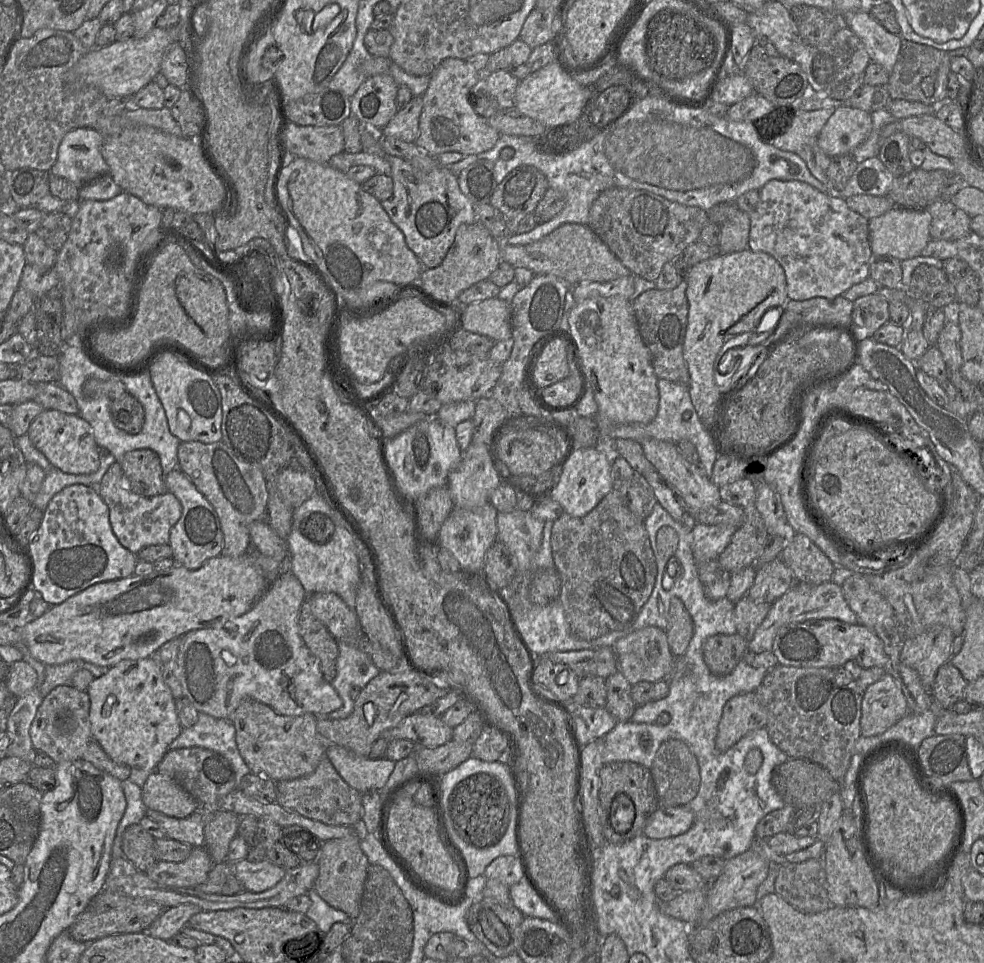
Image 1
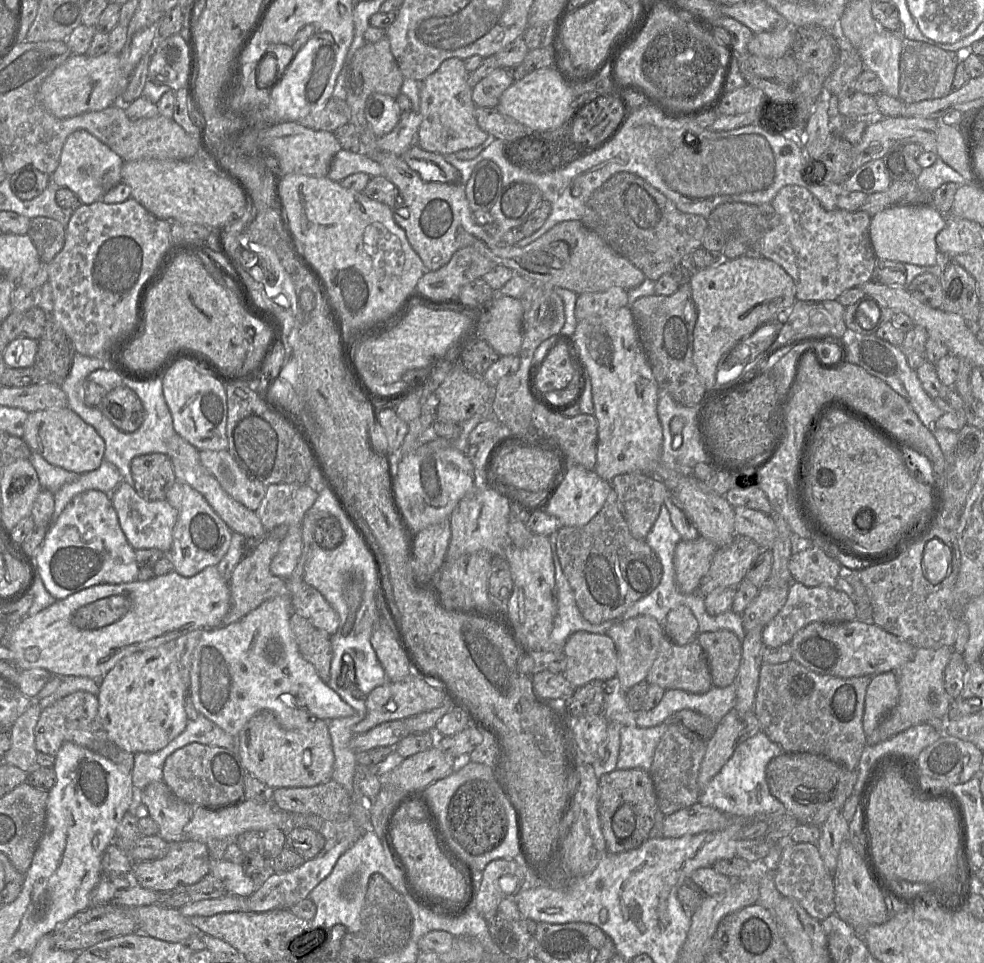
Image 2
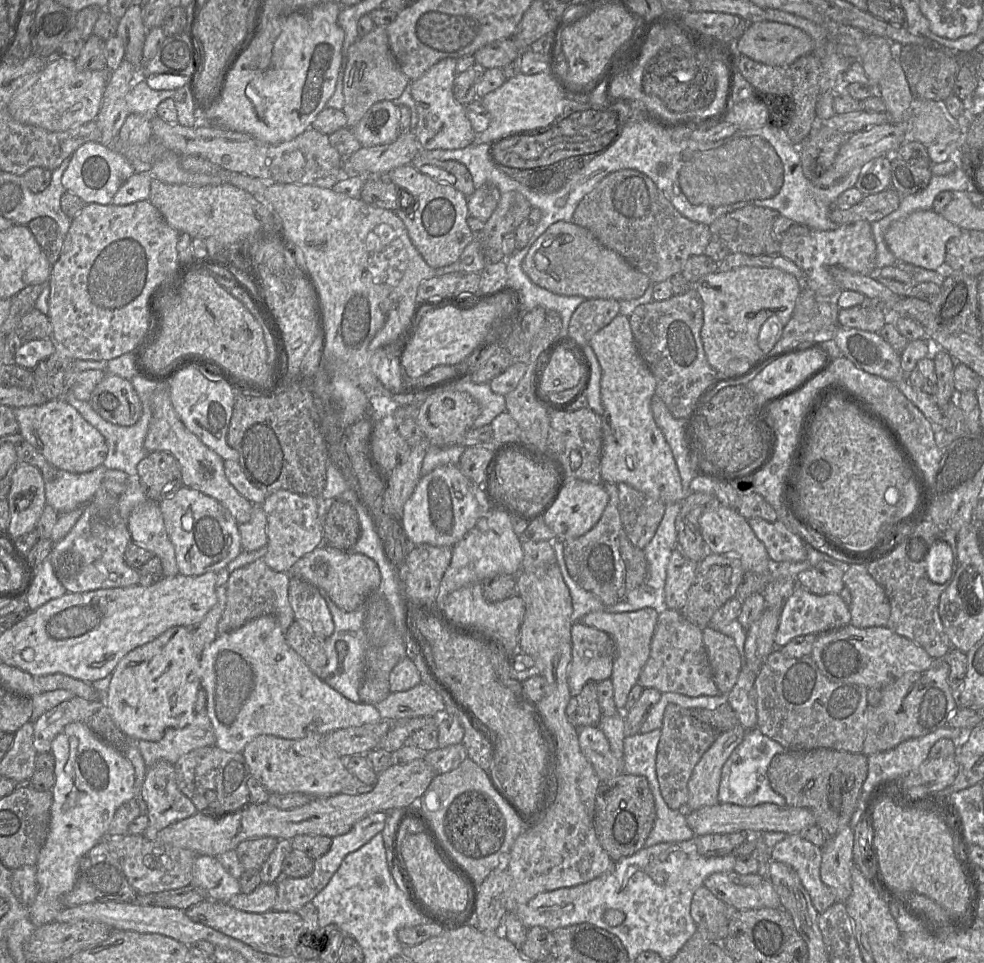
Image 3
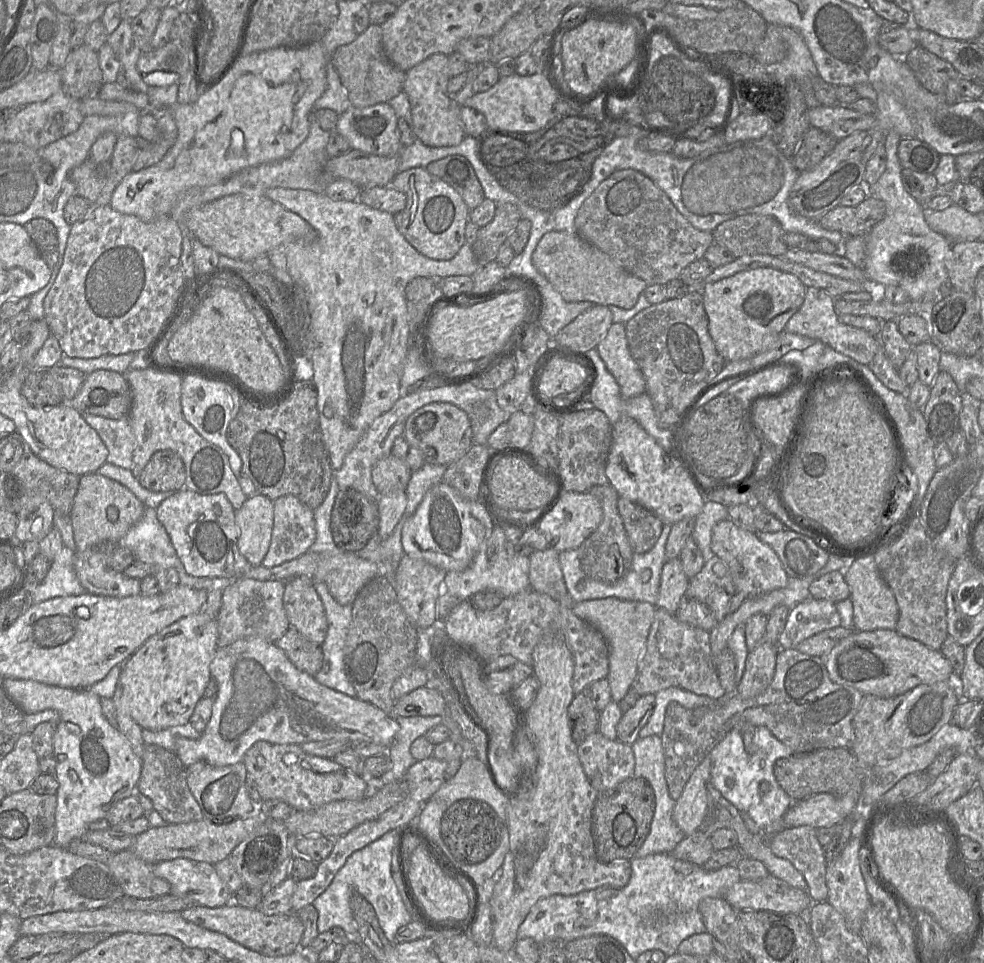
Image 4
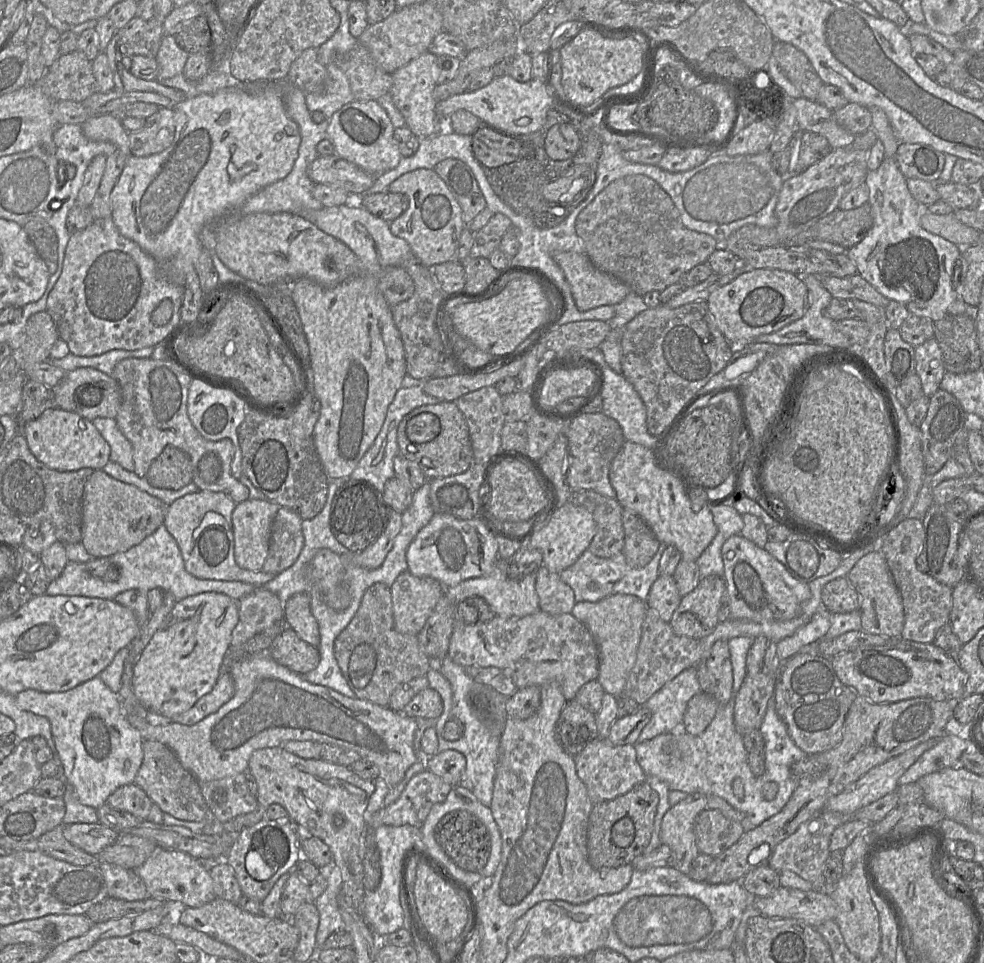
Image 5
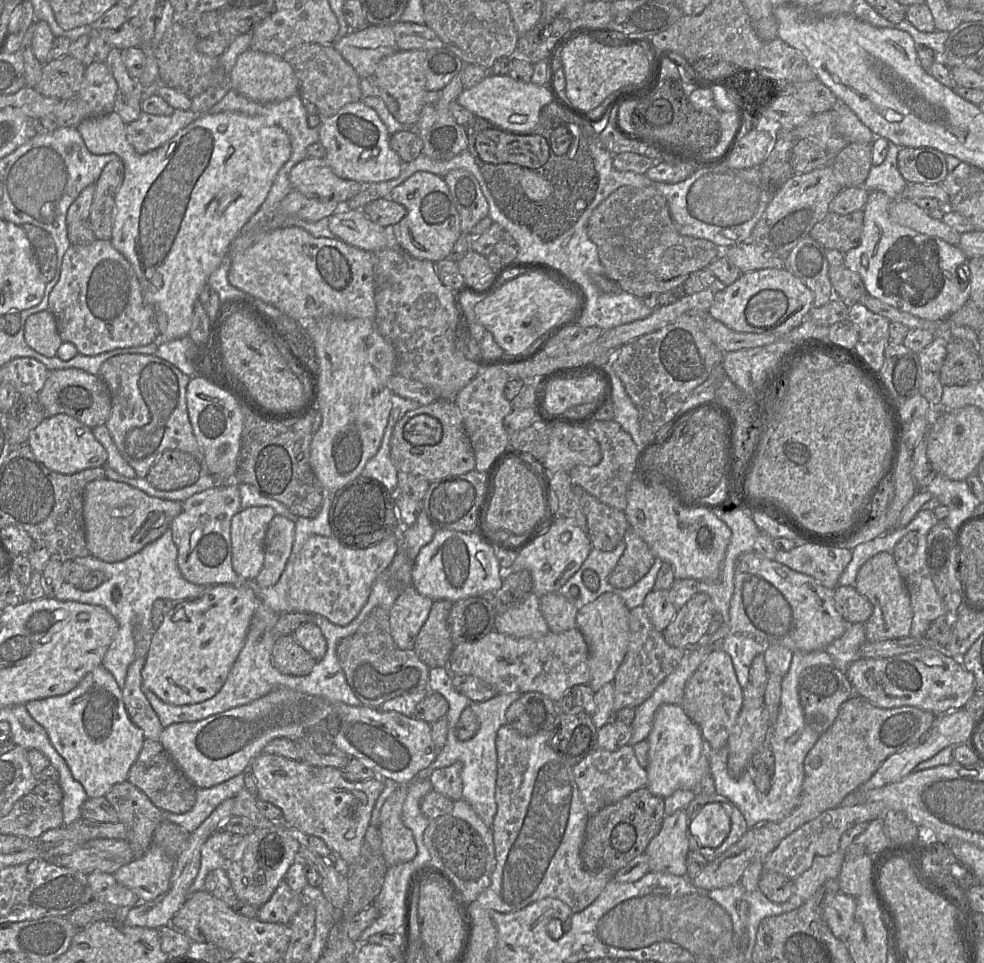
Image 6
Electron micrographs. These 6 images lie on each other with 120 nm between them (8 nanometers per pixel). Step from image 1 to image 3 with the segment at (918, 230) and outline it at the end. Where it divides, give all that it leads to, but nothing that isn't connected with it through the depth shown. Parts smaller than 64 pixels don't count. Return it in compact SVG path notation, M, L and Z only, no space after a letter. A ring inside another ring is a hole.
M933 209L919 210L894 222L885 233L885 242L898 261L935 271L941 269L945 262L947 242L951 238L960 236L962 231L963 229Z

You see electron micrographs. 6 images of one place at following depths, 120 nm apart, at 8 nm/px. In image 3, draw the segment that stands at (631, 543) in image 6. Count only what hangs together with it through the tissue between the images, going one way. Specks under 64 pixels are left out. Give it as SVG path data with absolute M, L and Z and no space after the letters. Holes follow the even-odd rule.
M618 483L618 511L629 541L644 549L663 518L666 505L626 483Z

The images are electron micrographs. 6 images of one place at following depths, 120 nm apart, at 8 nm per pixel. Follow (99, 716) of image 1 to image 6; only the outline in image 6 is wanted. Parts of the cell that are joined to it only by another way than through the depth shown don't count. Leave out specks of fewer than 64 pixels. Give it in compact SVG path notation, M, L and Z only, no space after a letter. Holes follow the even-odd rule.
M217 585L199 598L175 602L174 608L157 628L143 666L143 685L163 702L191 705L214 697L225 684L258 607L258 596L248 585Z

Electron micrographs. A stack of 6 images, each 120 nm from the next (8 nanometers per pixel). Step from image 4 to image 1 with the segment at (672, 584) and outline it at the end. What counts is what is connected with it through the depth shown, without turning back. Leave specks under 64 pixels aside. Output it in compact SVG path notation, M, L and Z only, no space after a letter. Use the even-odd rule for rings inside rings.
M696 523L692 529L692 551L697 566L716 560L729 544L738 525Z

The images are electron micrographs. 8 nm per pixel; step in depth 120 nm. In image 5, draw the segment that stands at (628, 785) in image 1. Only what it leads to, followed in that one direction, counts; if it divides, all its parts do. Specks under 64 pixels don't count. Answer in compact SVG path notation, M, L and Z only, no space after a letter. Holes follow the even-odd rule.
M645 781L627 793L593 805L588 818L587 851L591 866L597 870L631 864L649 844L659 796Z

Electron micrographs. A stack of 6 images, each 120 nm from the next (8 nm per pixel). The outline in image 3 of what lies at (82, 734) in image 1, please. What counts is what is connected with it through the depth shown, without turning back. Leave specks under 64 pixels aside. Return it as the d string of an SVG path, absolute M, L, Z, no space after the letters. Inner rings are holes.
M75 696L45 712L34 723L34 748L37 753L51 752L52 741L63 731L66 725L73 722L85 724L100 741L123 754L125 754L125 751L131 745L131 738L125 735L115 724L107 706L103 702L99 700L90 701Z

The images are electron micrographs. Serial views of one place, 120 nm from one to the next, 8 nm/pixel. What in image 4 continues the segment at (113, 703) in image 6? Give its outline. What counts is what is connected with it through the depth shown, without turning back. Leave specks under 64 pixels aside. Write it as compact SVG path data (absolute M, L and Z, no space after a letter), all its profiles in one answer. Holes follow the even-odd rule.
M4 678L3 679L3 688L7 693L8 697L25 713L25 714L34 714L41 712L43 710L54 710L59 715L59 722L56 726L56 730L53 736L53 757L56 760L56 770L55 777L59 783L59 787L56 792L57 797L57 806L55 812L55 838L54 844L60 848L67 848L68 845L74 840L82 840L84 835L89 831L89 825L95 821L105 819L109 810L114 804L118 801L127 798L136 792L137 783L139 781L141 771L142 771L142 759L139 758L132 750L130 742L127 738L120 733L117 729L113 728L107 719L105 718L102 708L101 708L101 699L100 697L92 692L90 689L71 689L63 688L59 686L47 685L40 683L34 680L21 680L21 679L12 679Z

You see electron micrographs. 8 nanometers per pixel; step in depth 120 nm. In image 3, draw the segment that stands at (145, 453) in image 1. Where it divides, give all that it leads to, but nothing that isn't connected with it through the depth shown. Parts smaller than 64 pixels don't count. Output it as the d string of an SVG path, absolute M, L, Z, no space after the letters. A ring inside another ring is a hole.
M166 451L150 452L138 463L137 475L147 499L157 503L183 486L179 463Z

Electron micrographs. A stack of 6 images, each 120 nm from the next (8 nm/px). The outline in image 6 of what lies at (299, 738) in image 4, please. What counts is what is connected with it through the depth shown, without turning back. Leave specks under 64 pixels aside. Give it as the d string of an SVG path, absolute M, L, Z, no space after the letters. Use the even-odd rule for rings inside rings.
M278 688L249 704L232 708L203 720L171 724L164 728L159 742L184 775L198 789L203 789L211 788L243 773L271 740L275 738L297 740L314 731L323 733L329 741L350 757L363 761L377 777L391 779L398 784L380 811L378 828L382 838L382 854L388 867L413 860L417 853L417 847L412 831L403 823L402 810L409 784L415 780L421 770L427 768L435 760L439 752L433 743L431 724L429 723L395 711L384 712L379 708L365 705L350 706L289 688Z

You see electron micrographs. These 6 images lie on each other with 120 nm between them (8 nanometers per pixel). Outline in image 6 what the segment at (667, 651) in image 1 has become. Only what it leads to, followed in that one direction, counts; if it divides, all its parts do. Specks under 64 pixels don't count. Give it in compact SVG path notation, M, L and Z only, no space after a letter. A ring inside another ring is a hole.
M612 592L600 595L596 600L578 609L576 626L588 646L589 686L596 693L605 684L613 682L616 671L624 659L629 639L629 613L622 598Z

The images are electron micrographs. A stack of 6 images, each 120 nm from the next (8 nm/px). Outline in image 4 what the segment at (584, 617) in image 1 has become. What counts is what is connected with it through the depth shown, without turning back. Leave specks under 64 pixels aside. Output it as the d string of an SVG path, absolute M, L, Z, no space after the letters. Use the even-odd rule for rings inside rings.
M610 484L593 486L587 492L599 500L603 509L603 518L598 528L577 549L580 567L587 578L612 584L630 570L634 555L618 512L619 495Z

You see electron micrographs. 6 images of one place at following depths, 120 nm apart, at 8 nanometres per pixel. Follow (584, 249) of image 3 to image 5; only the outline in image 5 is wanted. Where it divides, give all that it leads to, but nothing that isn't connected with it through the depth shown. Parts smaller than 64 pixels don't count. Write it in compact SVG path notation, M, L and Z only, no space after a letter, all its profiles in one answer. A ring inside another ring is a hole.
M554 251L552 258L563 271L575 305L580 311L588 311L603 305L615 306L631 292L623 282L595 267L585 253Z

